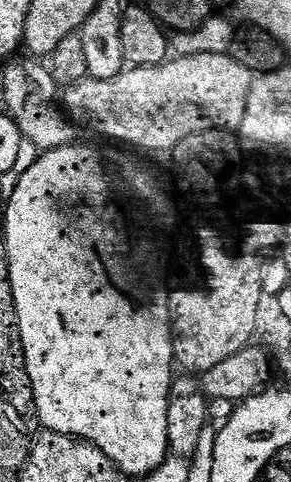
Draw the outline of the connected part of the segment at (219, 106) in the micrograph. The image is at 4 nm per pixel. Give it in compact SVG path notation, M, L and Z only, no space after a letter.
M197 53L168 58L156 67L132 67L105 80L85 78L66 88L61 95L61 107L68 119L80 128L88 127L115 143L136 147L139 151L174 152L185 137L206 131L238 132L245 119L249 89L256 76L230 53Z

